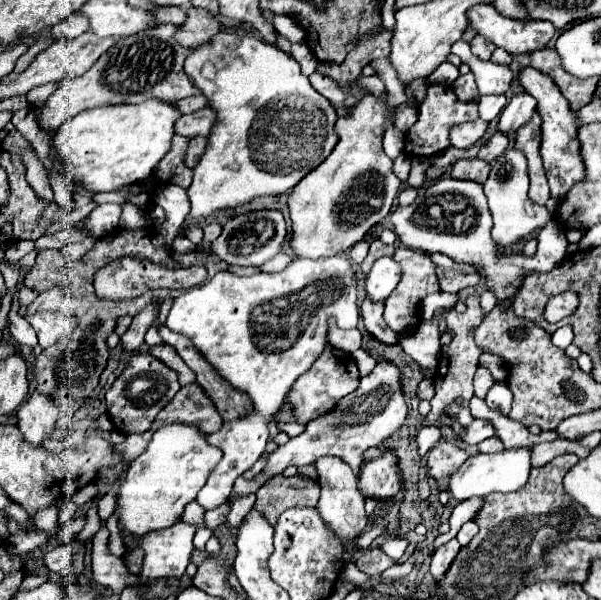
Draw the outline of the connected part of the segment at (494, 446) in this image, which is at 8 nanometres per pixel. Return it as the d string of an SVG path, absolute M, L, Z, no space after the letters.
M493 436L479 443L478 451L481 453L495 453L504 449L504 444L497 436Z

